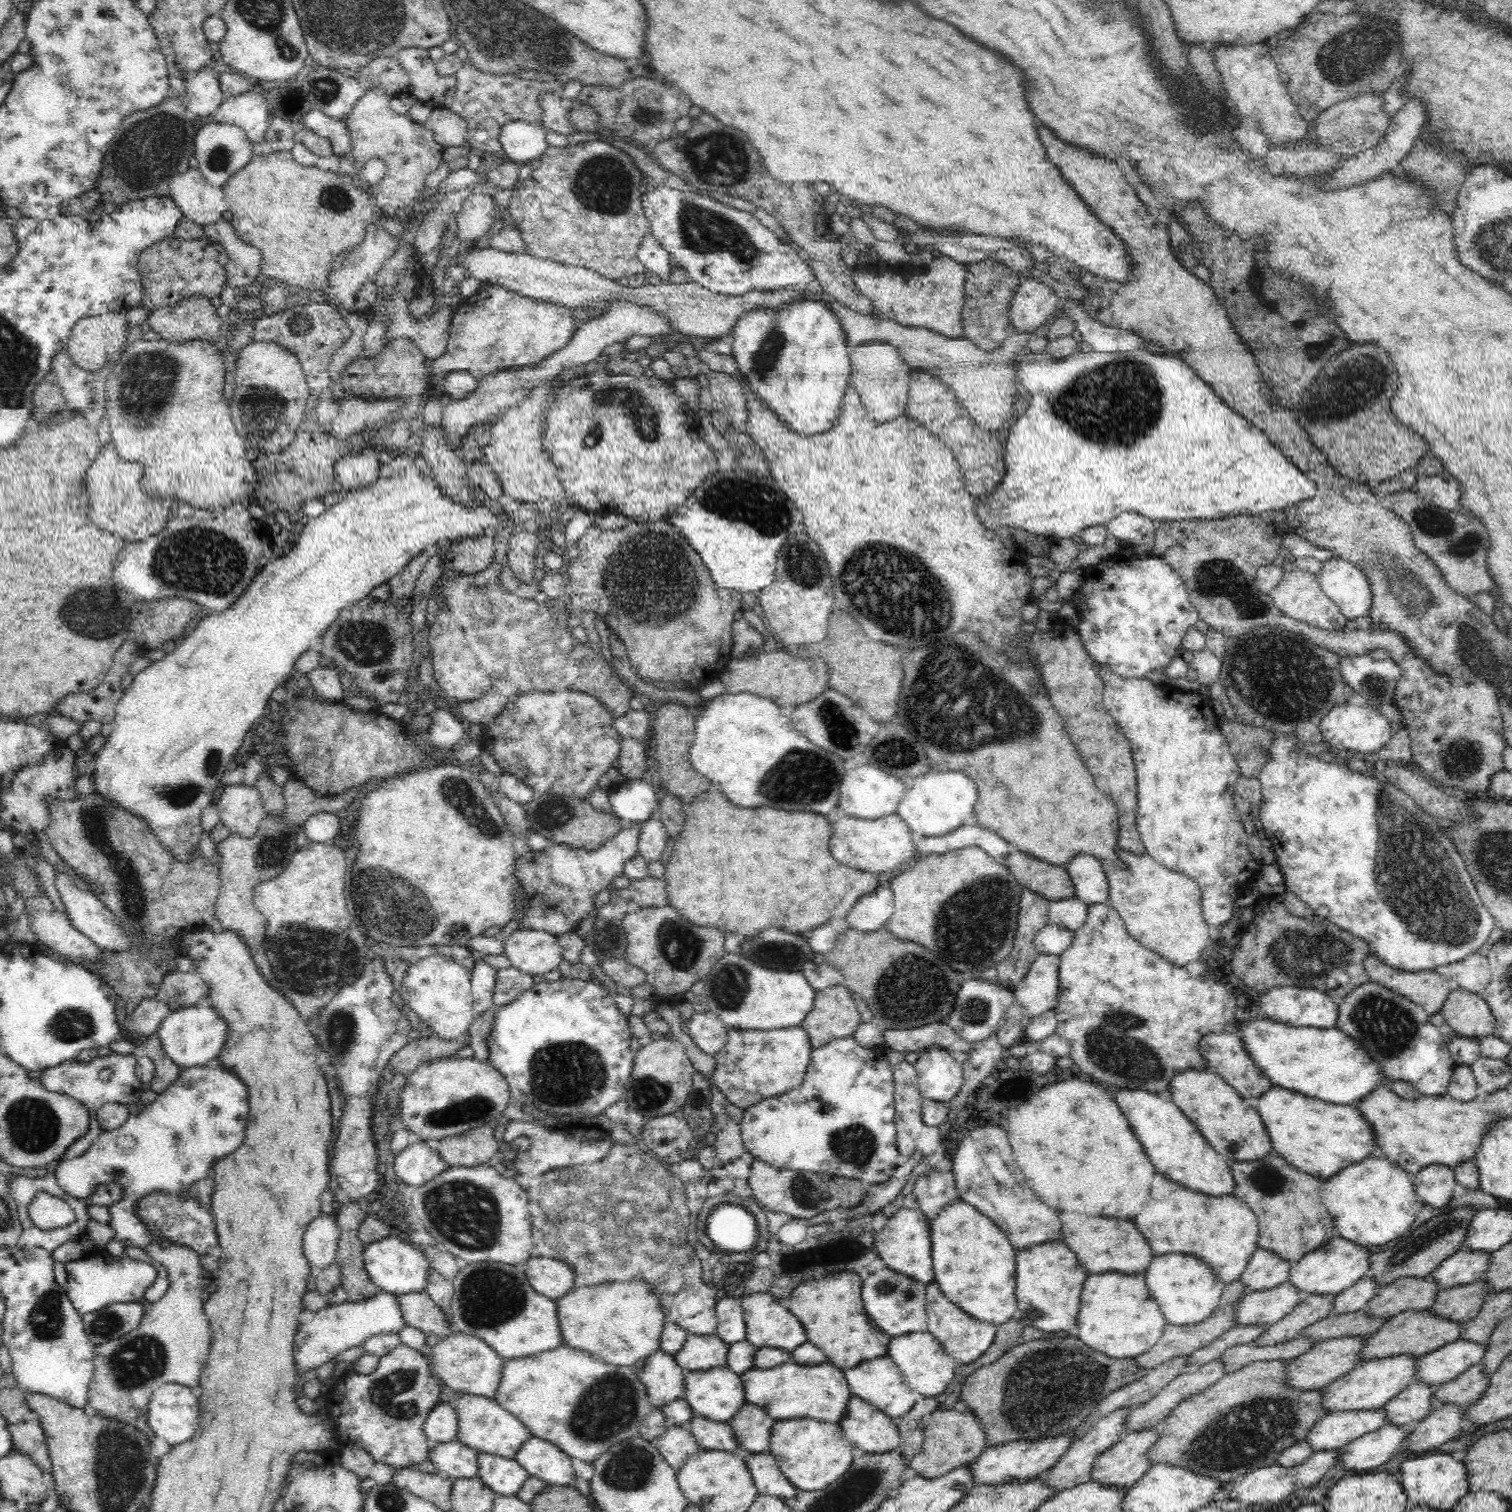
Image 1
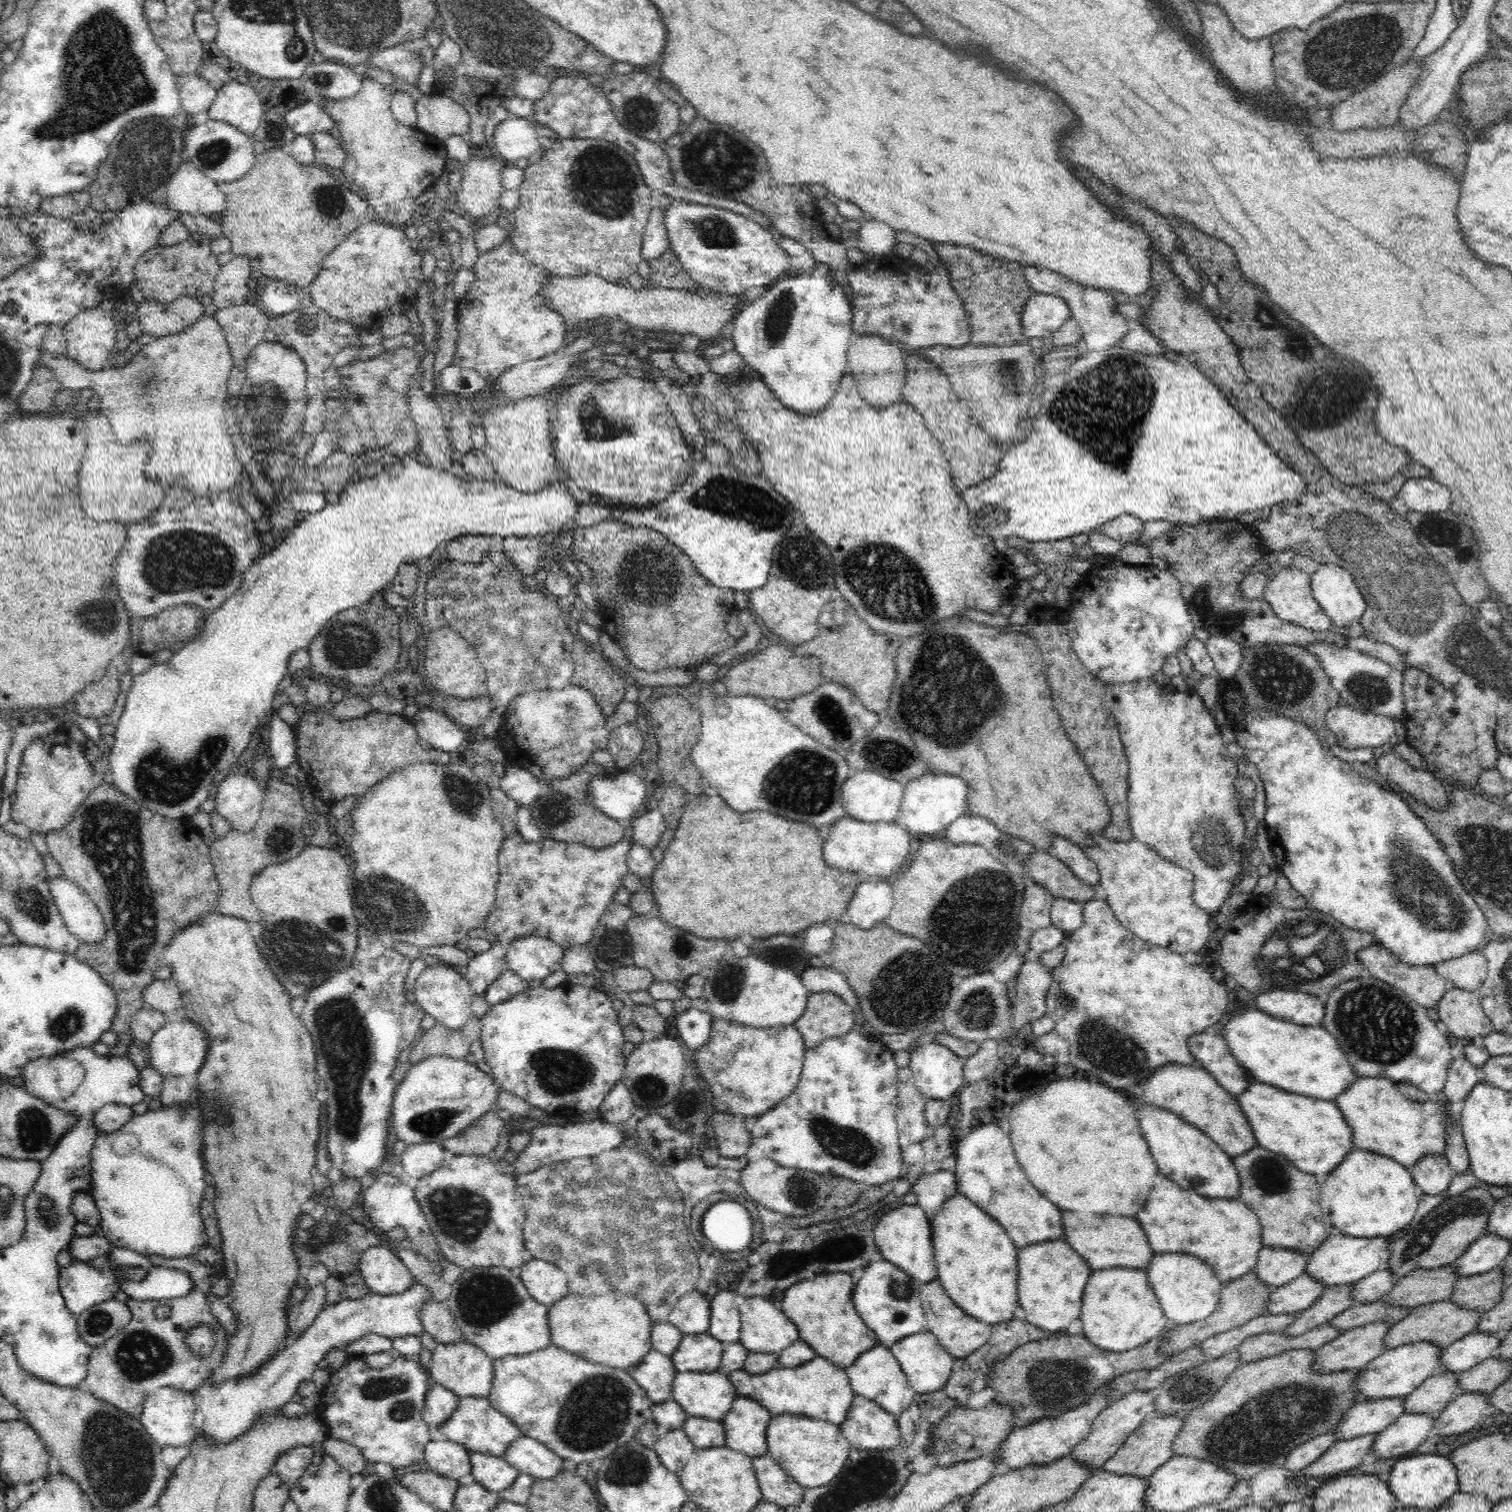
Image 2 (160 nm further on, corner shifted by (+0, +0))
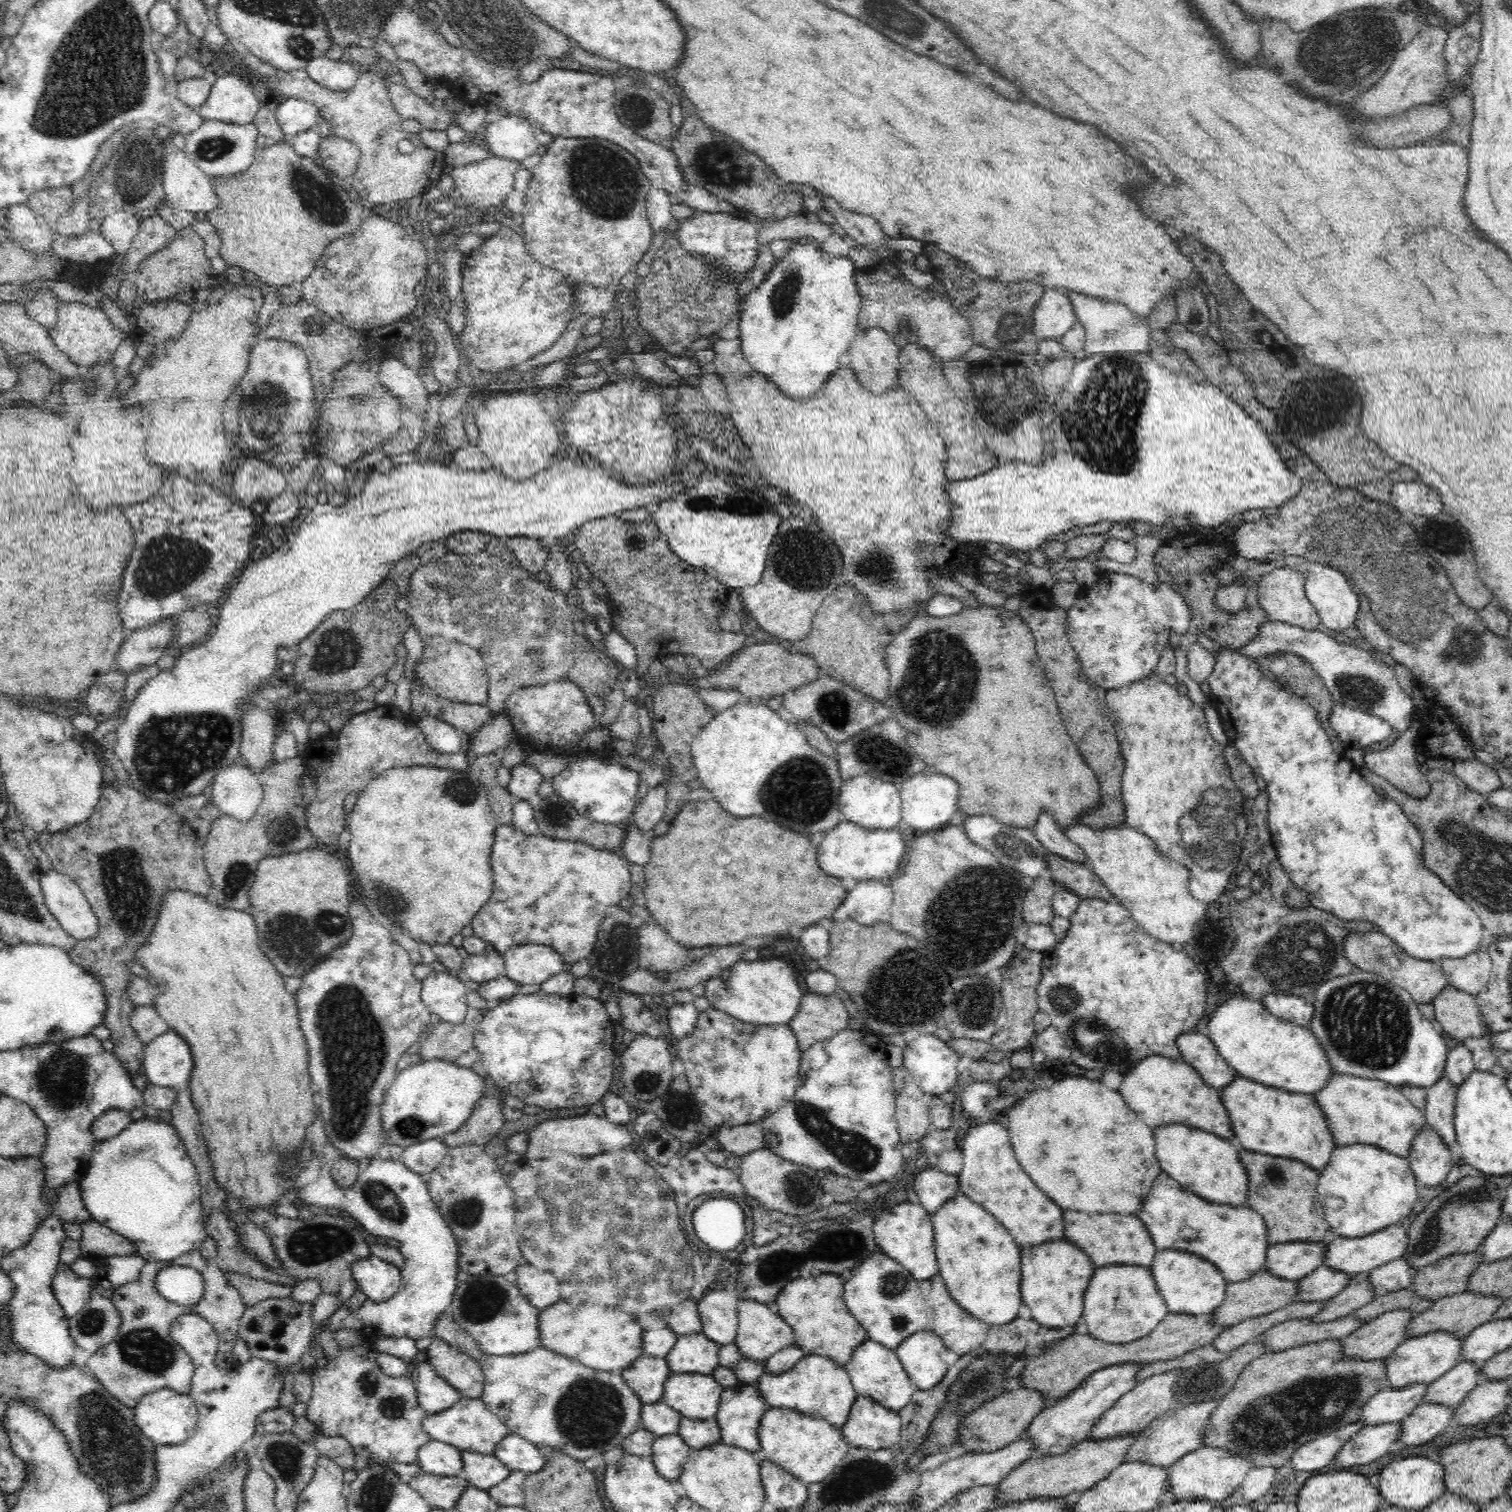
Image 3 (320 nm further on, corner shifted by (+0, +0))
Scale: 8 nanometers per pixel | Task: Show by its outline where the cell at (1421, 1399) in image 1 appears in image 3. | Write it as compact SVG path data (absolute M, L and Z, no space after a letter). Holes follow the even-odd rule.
M1461 1361L1429 1385L1424 1401L1444 1404L1448 1409L1456 1410L1479 1384L1480 1369L1472 1362Z

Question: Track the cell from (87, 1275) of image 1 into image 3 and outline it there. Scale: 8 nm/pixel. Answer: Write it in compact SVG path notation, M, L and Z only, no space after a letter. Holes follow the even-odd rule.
M60 1262L56 1271L56 1276L53 1276L52 1290L56 1300L60 1303L60 1306L64 1309L66 1318L72 1318L76 1316L80 1310L82 1310L88 1300L91 1297L91 1284L98 1282L96 1278L83 1278L74 1273L66 1263Z

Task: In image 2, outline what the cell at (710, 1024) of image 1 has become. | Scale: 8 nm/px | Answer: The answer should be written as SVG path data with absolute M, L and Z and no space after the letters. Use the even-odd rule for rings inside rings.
M688 1008L676 1016L676 1028L689 1049L700 1048L708 1039L713 1017L709 1012Z

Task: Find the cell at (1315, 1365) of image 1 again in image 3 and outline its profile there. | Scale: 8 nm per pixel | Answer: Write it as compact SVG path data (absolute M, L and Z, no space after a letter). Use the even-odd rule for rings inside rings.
M1408 1309L1385 1312L1342 1339L1345 1354L1357 1360L1382 1360L1396 1351L1406 1339L1406 1328L1414 1317Z

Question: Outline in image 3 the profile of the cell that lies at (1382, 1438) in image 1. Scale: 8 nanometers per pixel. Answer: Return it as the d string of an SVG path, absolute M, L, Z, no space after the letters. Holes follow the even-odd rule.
M1422 1401L1403 1424L1398 1441L1402 1446L1420 1446L1440 1434L1453 1419L1453 1410L1444 1404Z

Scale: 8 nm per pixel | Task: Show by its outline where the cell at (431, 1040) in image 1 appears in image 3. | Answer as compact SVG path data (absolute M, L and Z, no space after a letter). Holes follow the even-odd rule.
M469 1008L461 1024L442 1021L432 1026L421 1040L421 1048L418 1050L422 1060L444 1059L454 1063L460 1054L473 1047L476 1025L482 1021L485 1012L485 1009Z

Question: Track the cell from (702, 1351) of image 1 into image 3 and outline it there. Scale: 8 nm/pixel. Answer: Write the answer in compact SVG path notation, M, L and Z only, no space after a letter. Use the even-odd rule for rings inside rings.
M703 1332L679 1335L676 1344L665 1357L671 1373L710 1375L718 1366L719 1344Z

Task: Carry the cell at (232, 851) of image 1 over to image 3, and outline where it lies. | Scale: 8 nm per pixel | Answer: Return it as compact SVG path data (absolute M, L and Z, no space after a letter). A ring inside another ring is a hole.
M300 756L285 761L270 762L266 765L266 768L257 772L257 779L265 793L263 802L257 808L255 815L250 820L242 822L230 815L222 814L210 822L210 832L202 842L204 864L210 874L210 884L212 886L206 897L208 902L216 904L218 907L224 907L224 909L249 912L251 909L249 892L255 881L255 873L260 860L316 847L318 840L308 828L306 808L304 809L305 805L302 802L300 787L298 787L298 780L303 775L306 765L307 762Z

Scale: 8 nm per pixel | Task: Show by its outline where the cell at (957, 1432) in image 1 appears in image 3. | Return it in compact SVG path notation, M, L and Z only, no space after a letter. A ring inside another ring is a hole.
M1015 1386L998 1398L986 1402L982 1408L974 1410L972 1415L964 1418L961 1426L958 1427L956 1444L962 1446L968 1453L994 1452L996 1449L1004 1448L1012 1441L1021 1439L1036 1416L1039 1416L1047 1405L1047 1401L1043 1400L1038 1390Z

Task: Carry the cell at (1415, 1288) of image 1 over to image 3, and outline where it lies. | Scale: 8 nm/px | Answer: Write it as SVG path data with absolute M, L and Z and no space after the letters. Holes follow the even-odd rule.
M1482 1252L1453 1254L1421 1268L1412 1280L1412 1291L1424 1299L1436 1299L1466 1291L1468 1280L1482 1263Z

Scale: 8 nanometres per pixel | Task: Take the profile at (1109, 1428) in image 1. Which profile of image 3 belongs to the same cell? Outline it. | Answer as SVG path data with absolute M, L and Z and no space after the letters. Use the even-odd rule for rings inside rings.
M1170 1370L1170 1372L1162 1372L1162 1374L1154 1374L1146 1380L1140 1381L1135 1388L1115 1402L1112 1408L1097 1421L1092 1428L1088 1438L1103 1439L1126 1433L1138 1434L1161 1415L1164 1415L1171 1409L1174 1400L1176 1400L1175 1387L1185 1370Z

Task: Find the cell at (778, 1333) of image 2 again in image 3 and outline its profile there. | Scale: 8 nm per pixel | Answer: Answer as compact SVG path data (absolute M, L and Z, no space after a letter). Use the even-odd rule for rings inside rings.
M752 1299L736 1303L739 1325L734 1342L744 1359L766 1361L794 1344L792 1328L765 1304Z

